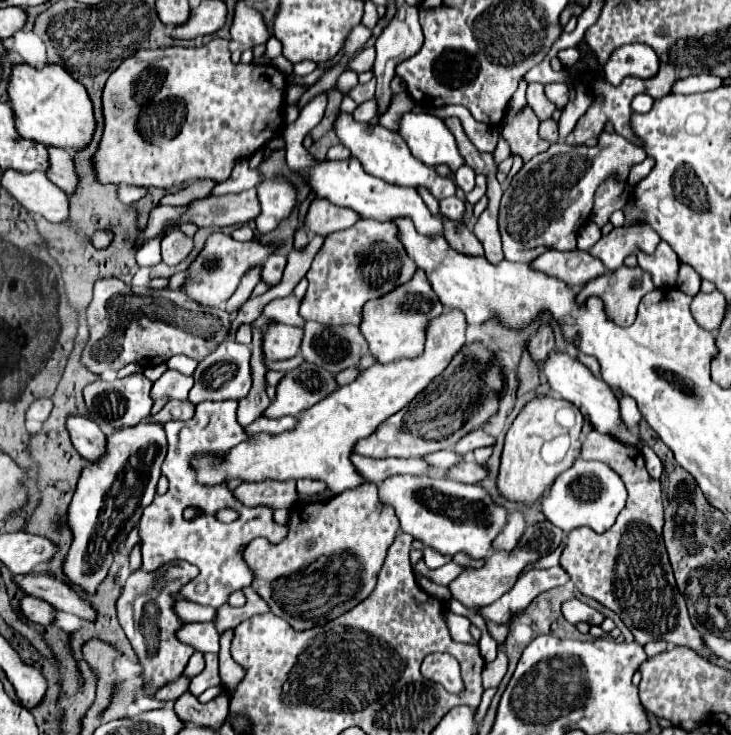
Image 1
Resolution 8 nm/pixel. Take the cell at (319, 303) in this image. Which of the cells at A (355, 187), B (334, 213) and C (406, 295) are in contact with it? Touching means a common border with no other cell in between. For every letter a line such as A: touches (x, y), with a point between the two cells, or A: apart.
A: touches (375, 219)
B: touches (343, 228)
C: touches (383, 294)

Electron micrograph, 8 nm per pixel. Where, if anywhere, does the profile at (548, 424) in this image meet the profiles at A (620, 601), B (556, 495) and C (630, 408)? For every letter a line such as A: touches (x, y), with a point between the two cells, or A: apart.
A: touches (581, 447)
B: touches (556, 478)
C: apart

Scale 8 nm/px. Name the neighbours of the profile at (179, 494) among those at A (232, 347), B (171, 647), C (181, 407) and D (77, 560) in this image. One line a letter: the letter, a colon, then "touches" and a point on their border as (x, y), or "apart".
A: touches (216, 400)
B: touches (189, 580)
C: touches (181, 419)
D: touches (166, 448)

